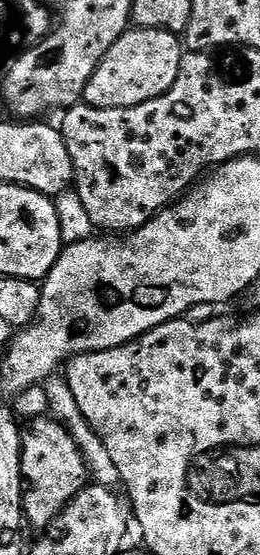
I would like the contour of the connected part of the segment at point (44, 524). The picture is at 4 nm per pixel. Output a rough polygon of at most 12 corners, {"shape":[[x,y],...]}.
{"shape":[[48,415],[21,438],[21,507],[48,529],[87,484],[83,454]]}

